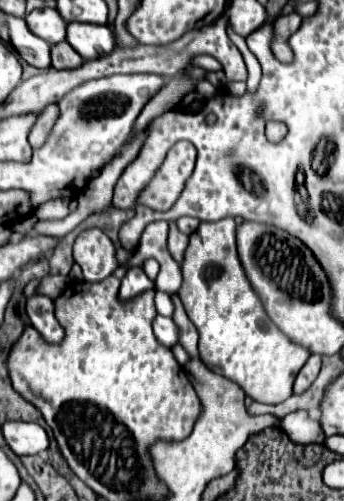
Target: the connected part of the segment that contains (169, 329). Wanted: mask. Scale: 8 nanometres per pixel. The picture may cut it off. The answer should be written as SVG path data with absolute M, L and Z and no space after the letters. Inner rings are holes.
M156 316L156 318L154 318L152 328L154 328L156 338L158 338L164 346L168 346L168 348L170 348L170 346L174 346L174 344L178 342L178 328L176 328L176 324L172 322L172 318Z

